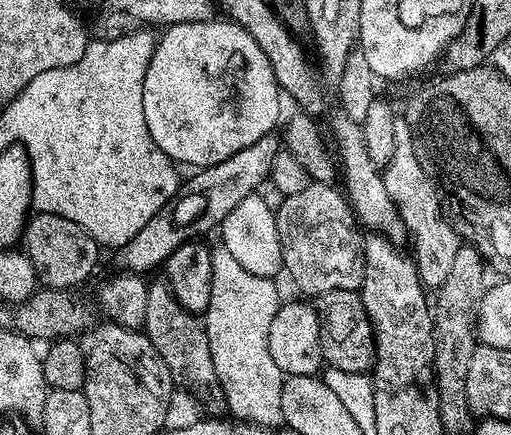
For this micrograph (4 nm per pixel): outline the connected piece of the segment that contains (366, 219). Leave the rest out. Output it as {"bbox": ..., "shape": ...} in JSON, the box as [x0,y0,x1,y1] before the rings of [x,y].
{"bbox":[328,110,408,246],"shape":[[[341,110],[329,113],[328,119],[334,123],[334,132],[338,135],[338,148],[342,151],[340,156],[340,168],[346,171],[346,188],[344,194],[350,201],[351,209],[357,221],[365,228],[368,227],[375,233],[387,236],[392,243],[402,246],[407,243],[408,233],[406,224],[398,212],[398,206],[390,199],[388,190],[384,190],[384,182],[380,173],[379,165],[368,158],[368,146],[364,146],[364,134],[362,125],[348,118]]]}

